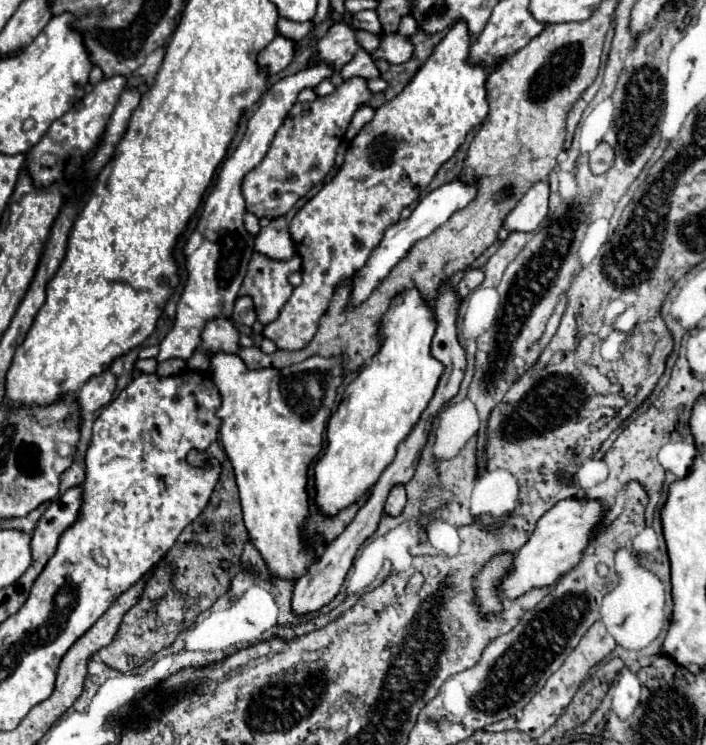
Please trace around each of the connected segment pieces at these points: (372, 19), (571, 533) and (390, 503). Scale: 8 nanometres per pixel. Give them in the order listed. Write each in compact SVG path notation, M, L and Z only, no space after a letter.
M360 10L360 12L352 14L352 26L360 28L360 30L368 30L376 36L380 36L380 30L382 30L380 20L378 20L374 10Z
M562 500L554 508L550 508L536 524L534 534L530 540L518 550L518 554L512 560L512 570L500 580L500 600L516 600L518 596L526 594L532 588L542 588L554 584L558 578L562 578L572 566L576 566L594 538L594 532L598 530L598 520L602 518L604 508L600 502L588 502L582 500Z
M396 484L396 486L390 490L390 494L388 494L384 512L390 514L390 516L400 516L404 504L406 504L406 490L404 490L402 484Z

